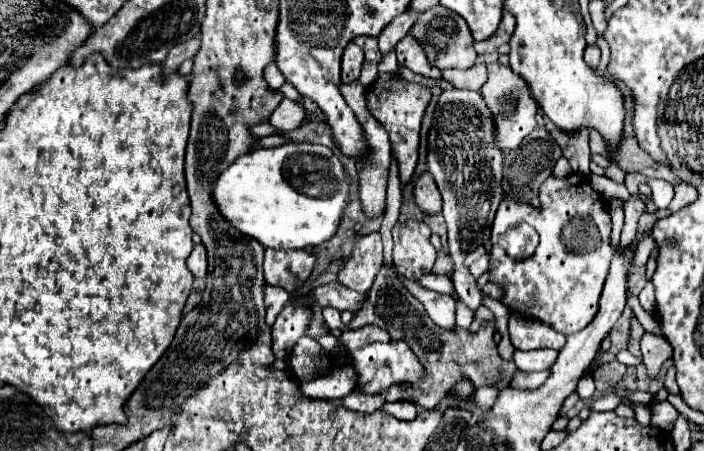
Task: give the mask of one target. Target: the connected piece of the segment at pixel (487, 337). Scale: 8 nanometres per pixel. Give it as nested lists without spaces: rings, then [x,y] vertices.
[[[386,265],[378,273],[378,279],[374,281],[374,287],[370,289],[366,301],[354,313],[354,319],[346,327],[360,329],[364,325],[376,325],[386,329],[392,341],[406,341],[412,353],[422,363],[424,377],[414,385],[398,385],[398,387],[394,385],[390,387],[390,391],[382,391],[376,395],[368,395],[356,389],[342,399],[342,405],[350,407],[352,411],[364,411],[364,409],[376,411],[384,403],[396,403],[396,401],[412,401],[418,405],[440,403],[444,397],[448,397],[452,385],[462,377],[472,379],[474,387],[488,385],[488,387],[504,389],[510,385],[512,375],[518,371],[514,361],[504,361],[496,351],[496,343],[492,337],[496,331],[494,321],[486,321],[486,325],[480,327],[476,333],[471,333],[457,324],[454,325],[454,329],[440,331],[440,327],[434,325],[434,321],[426,315],[422,303],[410,295],[410,291],[396,279],[394,271],[388,269]]]

